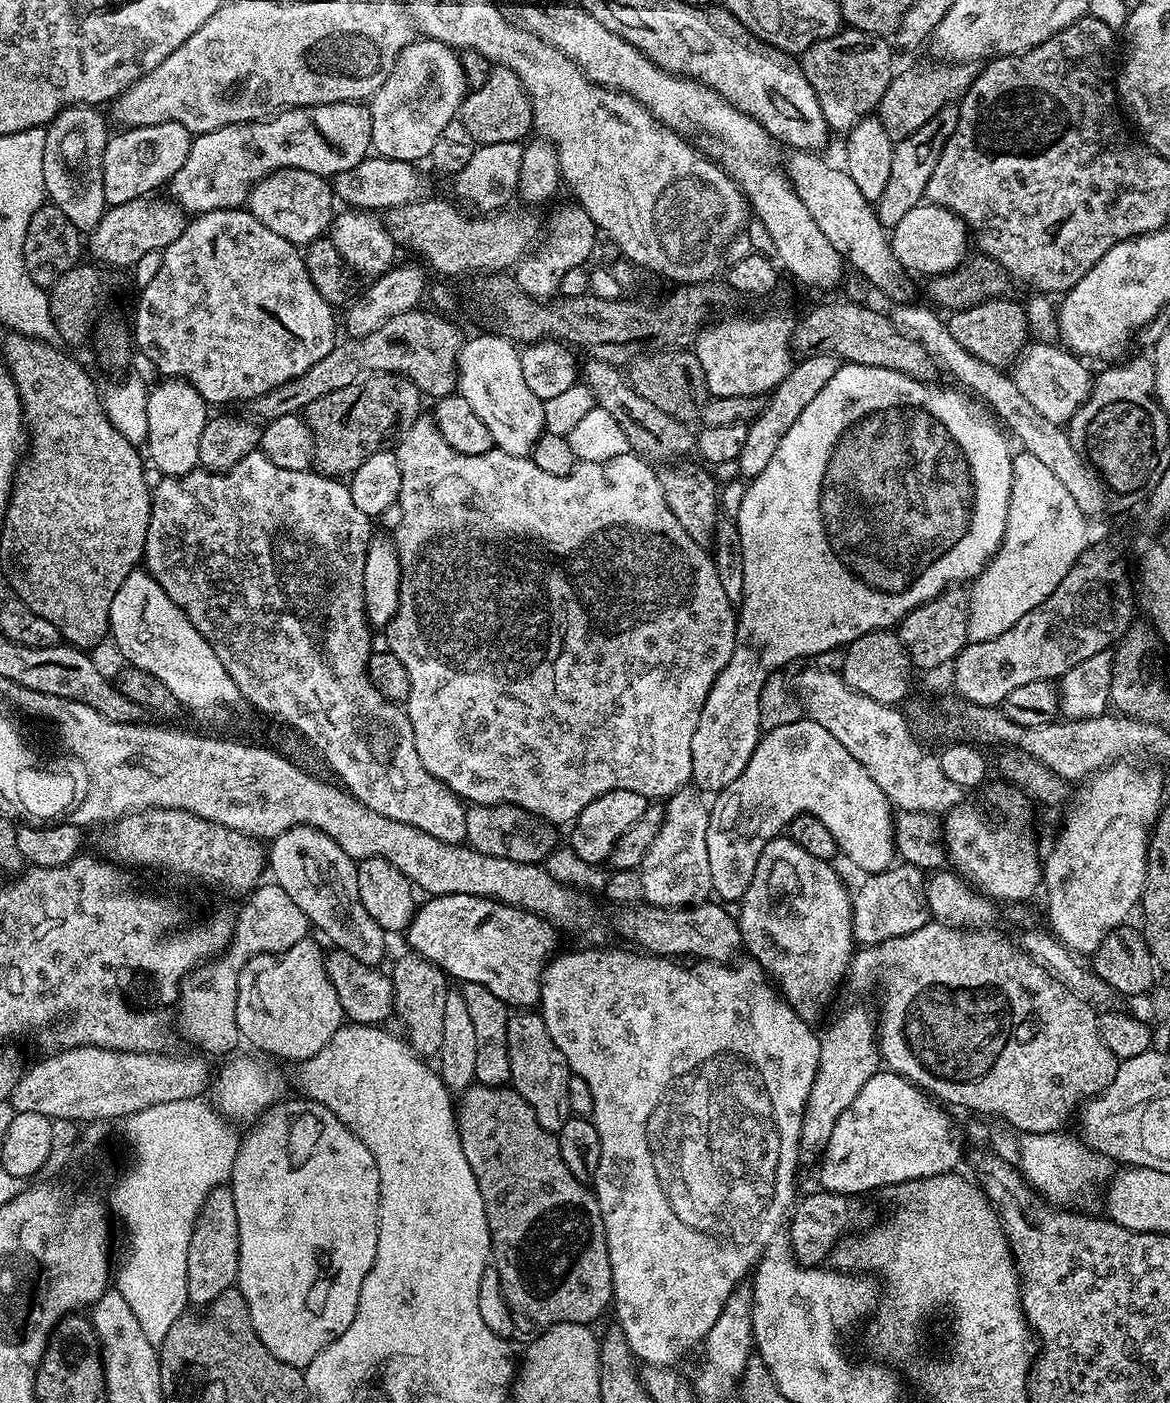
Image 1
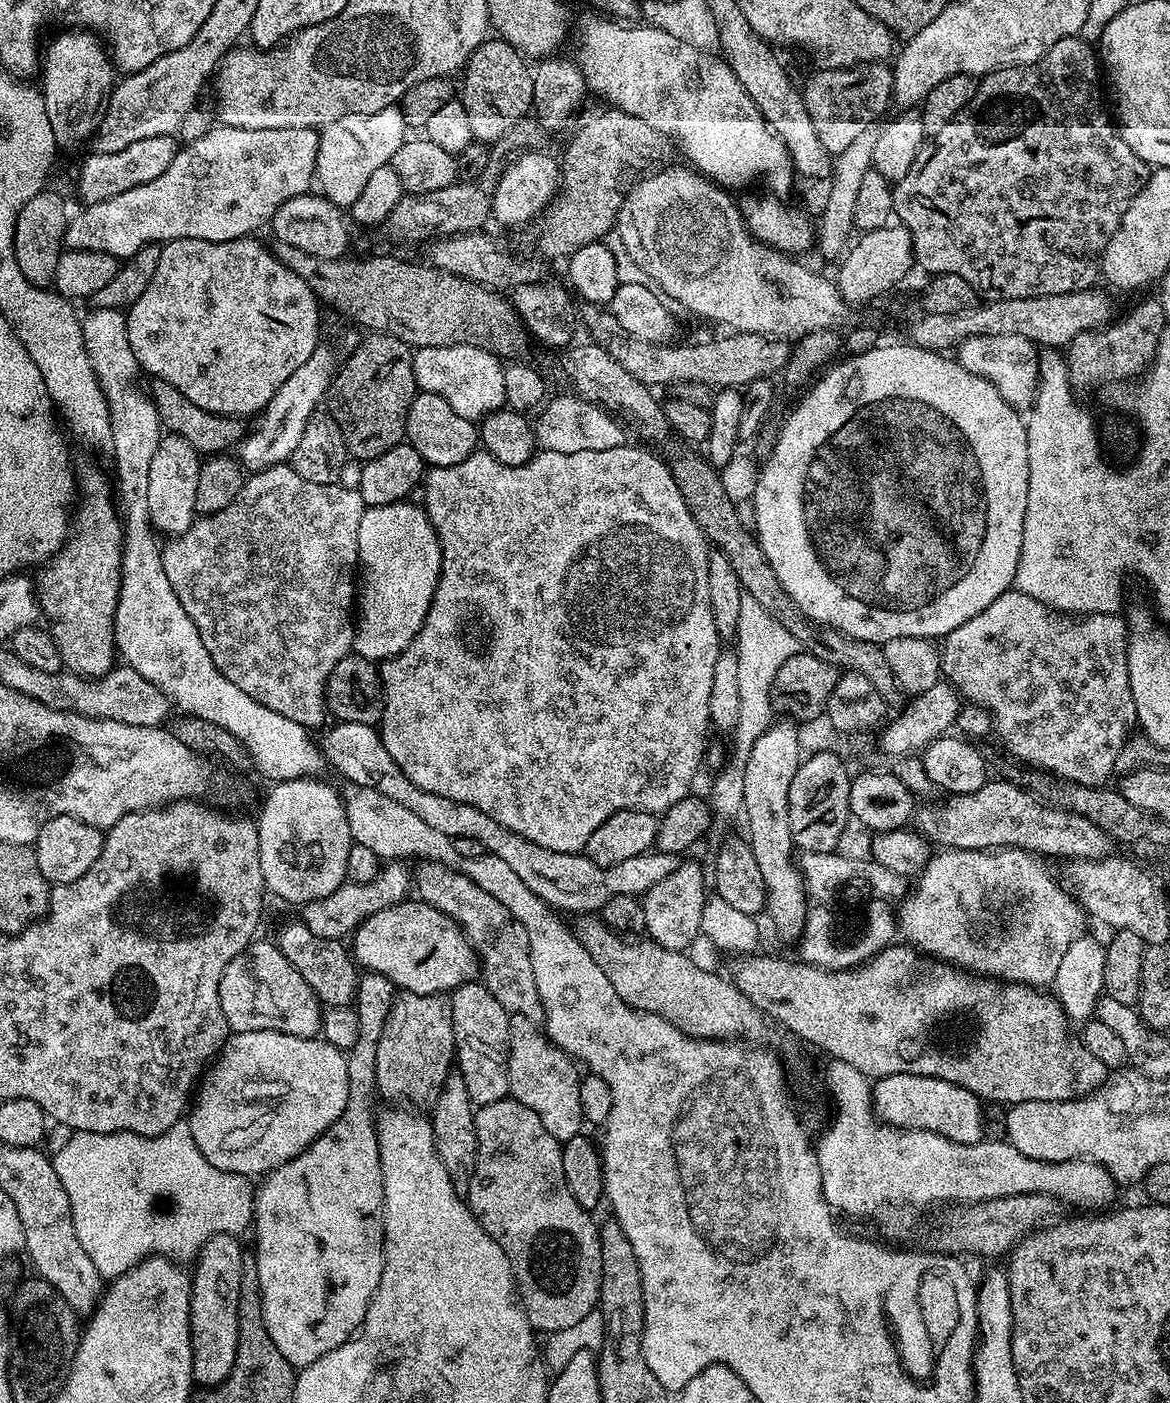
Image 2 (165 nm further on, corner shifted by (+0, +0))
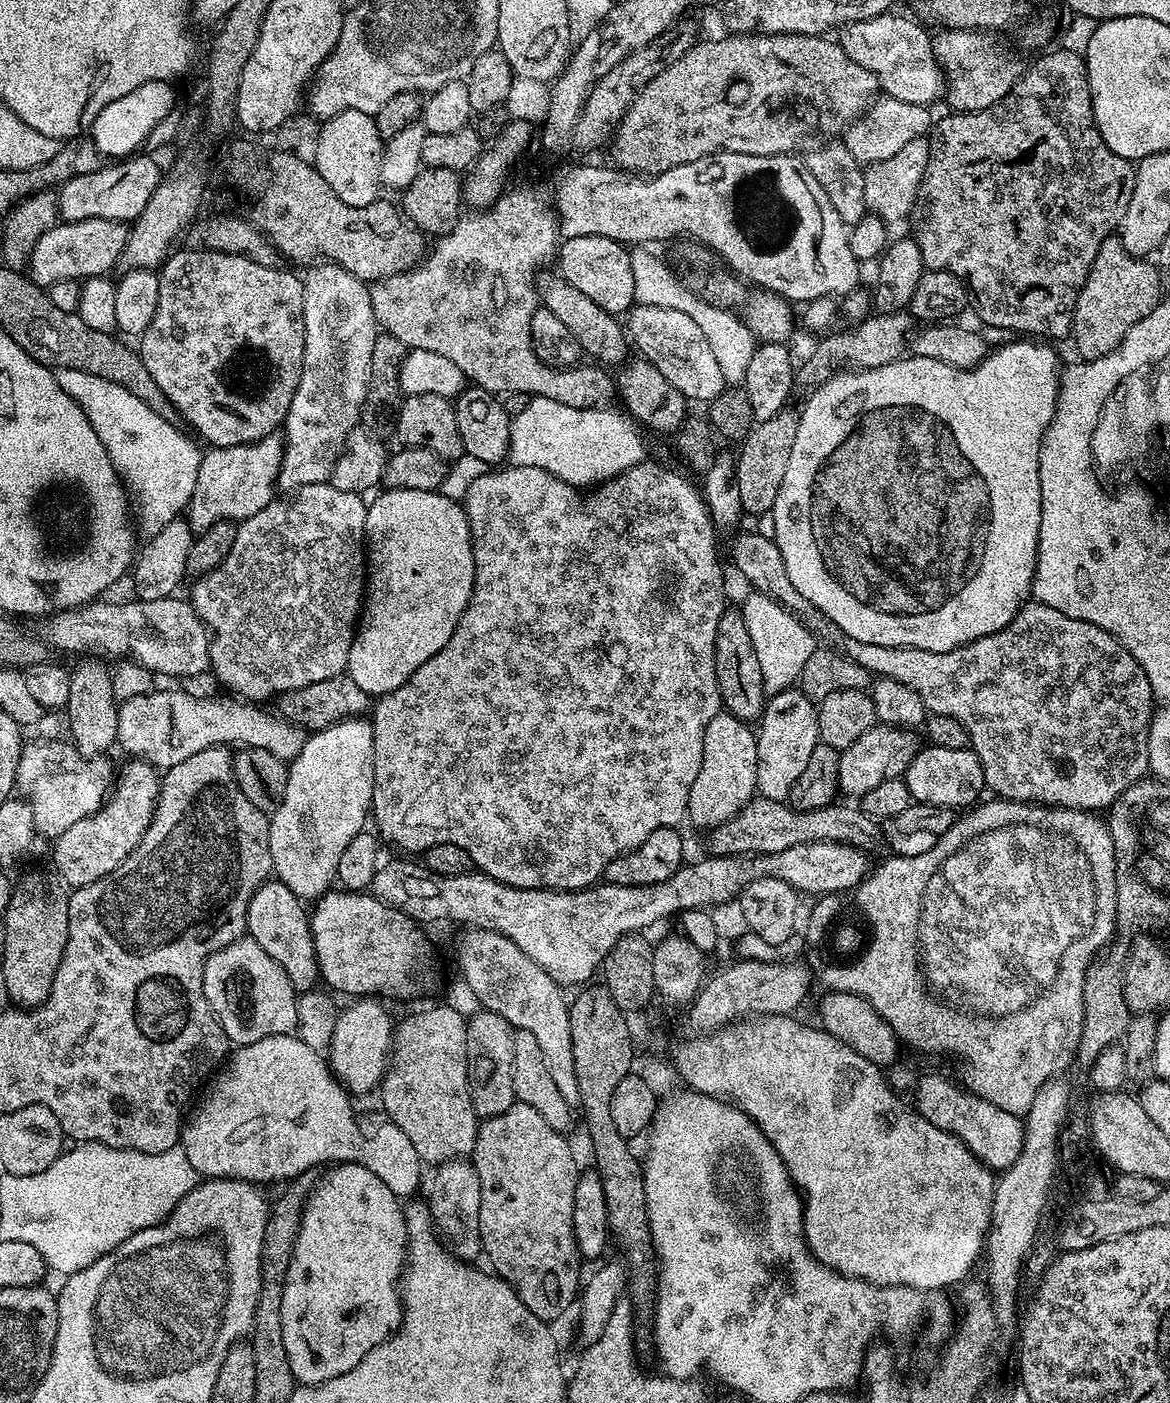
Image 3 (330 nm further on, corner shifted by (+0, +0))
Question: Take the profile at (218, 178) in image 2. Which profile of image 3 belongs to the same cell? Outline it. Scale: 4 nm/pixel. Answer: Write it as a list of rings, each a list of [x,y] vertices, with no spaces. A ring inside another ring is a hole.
[[[90,218],[77,224],[58,222],[46,234],[42,234],[42,238],[38,238],[38,246],[34,246],[28,260],[27,275],[37,287],[46,290],[59,280],[83,282],[89,276],[111,273],[111,268],[115,269],[120,263],[125,235],[125,225],[118,220]]]

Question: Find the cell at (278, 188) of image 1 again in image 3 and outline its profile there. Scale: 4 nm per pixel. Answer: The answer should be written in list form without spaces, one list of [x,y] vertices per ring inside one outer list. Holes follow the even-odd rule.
[[[316,262],[307,269],[308,273],[303,273],[302,283],[302,306],[304,307],[304,369],[302,378],[298,382],[298,390],[290,402],[290,410],[286,414],[282,425],[282,439],[284,442],[284,457],[280,466],[280,475],[278,477],[279,487],[282,489],[289,488],[295,490],[301,488],[303,484],[322,483],[331,477],[334,462],[340,456],[342,449],[345,447],[349,434],[353,428],[361,423],[362,413],[364,410],[364,400],[368,396],[368,384],[372,381],[372,355],[374,354],[374,342],[378,335],[378,325],[374,306],[372,305],[372,293],[369,285],[358,279],[350,270],[331,262]]]

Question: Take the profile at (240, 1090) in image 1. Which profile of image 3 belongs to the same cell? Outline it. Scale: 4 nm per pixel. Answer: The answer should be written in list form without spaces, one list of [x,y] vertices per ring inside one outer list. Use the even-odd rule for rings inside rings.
[[[295,1034],[271,1036],[258,1042],[241,1044],[225,1059],[222,1067],[211,1077],[212,1085],[196,1113],[187,1117],[183,1125],[179,1147],[184,1149],[190,1166],[201,1177],[213,1180],[248,1180],[251,1184],[268,1186],[271,1180],[287,1182],[304,1172],[319,1169],[319,1164],[332,1166],[337,1162],[366,1166],[395,1196],[407,1198],[420,1184],[422,1161],[414,1150],[410,1138],[393,1135],[392,1148],[384,1148],[380,1157],[372,1156],[372,1144],[364,1137],[356,1112],[352,1109],[353,1097],[336,1079],[323,1055],[315,1052]]]

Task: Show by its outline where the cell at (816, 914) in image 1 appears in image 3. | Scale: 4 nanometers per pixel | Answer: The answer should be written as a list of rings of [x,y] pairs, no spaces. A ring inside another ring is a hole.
[[[789,688],[771,695],[765,703],[756,732],[757,774],[756,792],[767,800],[787,801],[792,784],[802,774],[807,759],[819,744],[817,734],[817,707],[798,688]]]

